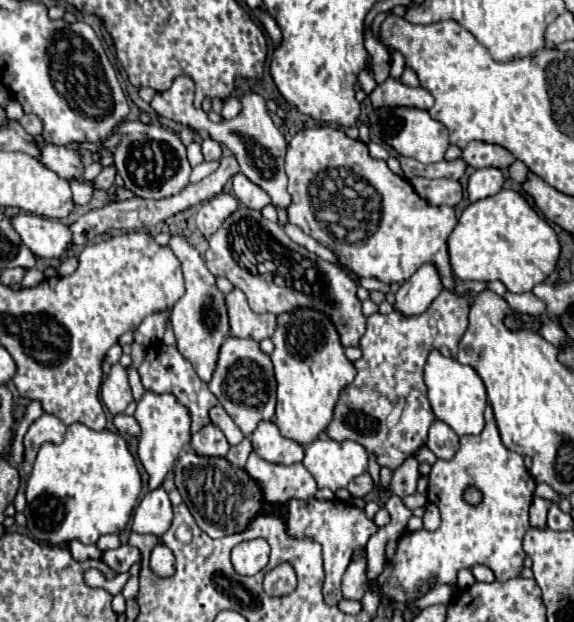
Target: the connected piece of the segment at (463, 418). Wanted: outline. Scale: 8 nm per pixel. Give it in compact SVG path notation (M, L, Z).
M432 351L424 367L424 383L434 415L448 423L456 435L478 435L484 429L484 407L488 401L486 387L470 365L462 365L452 357L444 357L440 351Z

